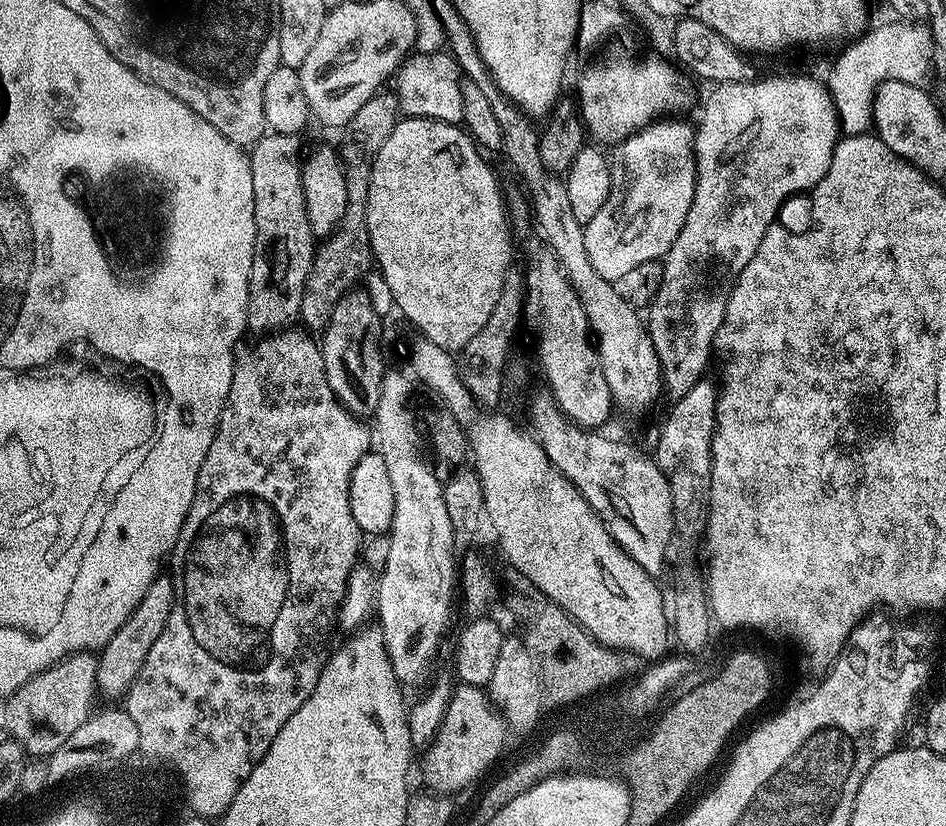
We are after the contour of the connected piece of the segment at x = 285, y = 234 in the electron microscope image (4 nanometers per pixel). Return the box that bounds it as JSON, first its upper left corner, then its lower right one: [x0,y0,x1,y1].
[248,134,318,334]

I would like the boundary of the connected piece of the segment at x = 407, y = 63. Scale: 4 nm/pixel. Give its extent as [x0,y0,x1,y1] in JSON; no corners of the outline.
[394,51,462,124]

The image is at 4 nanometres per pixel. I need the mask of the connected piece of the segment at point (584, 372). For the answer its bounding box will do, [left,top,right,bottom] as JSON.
[523,246,614,430]

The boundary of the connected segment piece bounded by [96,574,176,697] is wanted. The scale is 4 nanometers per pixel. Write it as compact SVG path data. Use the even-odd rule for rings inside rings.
M171 575L157 576L150 590L146 590L142 602L138 602L134 614L130 614L130 618L126 618L126 622L118 626L110 642L106 642L104 647L99 649L96 662L96 690L101 697L123 697L127 693L142 662L146 662L146 654L150 654L150 646L154 646L154 638L158 638L162 630L166 630L166 622L170 622L170 610L174 610L175 597L176 591L172 585Z

